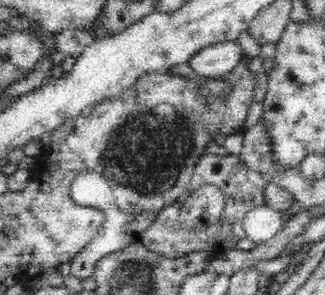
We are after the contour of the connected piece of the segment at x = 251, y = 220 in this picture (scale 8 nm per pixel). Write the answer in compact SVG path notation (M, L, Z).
M266 205L247 211L243 219L245 237L259 245L279 234L283 229L283 215L281 211L269 208Z

